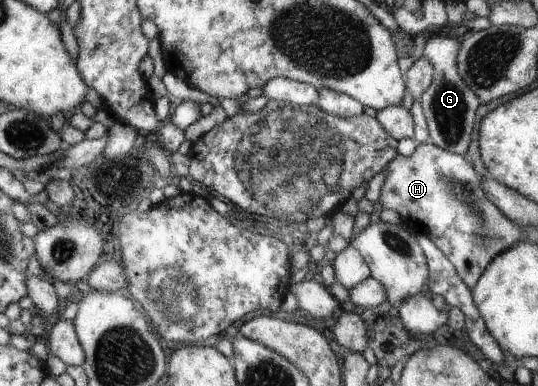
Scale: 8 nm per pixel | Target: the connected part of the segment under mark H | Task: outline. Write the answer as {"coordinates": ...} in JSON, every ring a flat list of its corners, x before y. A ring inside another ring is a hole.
{"coordinates":[[428,141,416,142,416,148,410,156,397,153,397,156,386,164,384,173,386,173,386,180,379,196,383,208,398,212,404,226,428,235,444,256,452,262,458,276,469,289,477,285,478,278,485,272,486,266,498,254,504,253,508,246,516,244,518,224,514,224,514,221,503,211,498,210,494,202,490,202,486,190,482,188,480,176,474,172,470,162,466,162,462,156,449,150,442,150]]}

